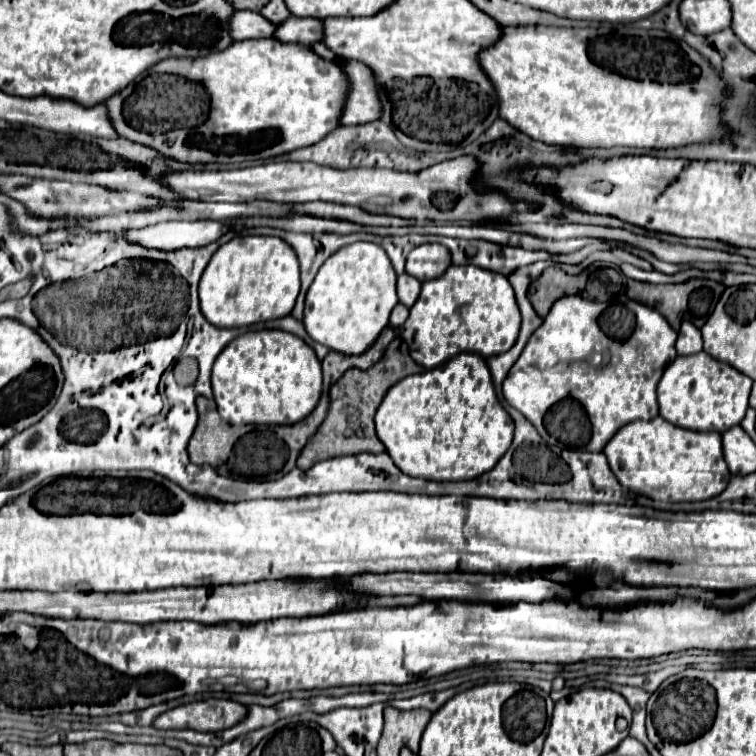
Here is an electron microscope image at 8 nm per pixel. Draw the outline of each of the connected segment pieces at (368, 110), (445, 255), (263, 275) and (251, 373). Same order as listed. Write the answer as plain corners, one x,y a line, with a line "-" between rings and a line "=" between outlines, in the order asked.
343,61
341,69
347,75
349,91
339,125
359,125
379,119
379,97
375,97
371,69
359,61
=
425,243
415,247
409,253
405,273
423,283
423,281
439,277
449,265
451,265
451,253
447,247
437,243
431,243
431,245
=
235,237
231,239
227,245
221,245
215,255
211,257
207,269
203,271
203,277
199,281
199,301
201,301
201,313
205,315
205,319
215,325
215,327
225,327
225,329
231,329
231,327
249,327
249,325
255,325
259,321
271,321
271,319
281,319
281,317
287,317
291,313
291,309
295,307
295,299
299,295
299,261
295,259
295,251
285,245
285,241
277,239
277,237
=
249,331
233,339
213,365
213,395
223,421
231,425
291,425
305,419
319,403
323,393
321,361
315,351
299,337
283,331

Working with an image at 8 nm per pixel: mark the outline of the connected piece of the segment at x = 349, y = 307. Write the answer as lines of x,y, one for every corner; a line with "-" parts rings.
359,241
339,249
319,269
307,291
303,325
309,337
343,355
365,353
389,325
391,309
397,305
397,275
383,247

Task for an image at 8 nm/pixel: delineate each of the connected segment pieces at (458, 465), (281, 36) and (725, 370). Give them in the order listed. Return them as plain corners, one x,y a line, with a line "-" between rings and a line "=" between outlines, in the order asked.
459,353
459,357
441,367
405,377
399,381
399,385
393,385
377,409
375,427
379,441
385,445
393,463
405,475
429,481
475,479
491,471
513,441
513,419
507,415
495,395
487,361
477,353
=
289,17
275,27
273,39
281,43
299,43
311,45
311,41
321,41
323,27
319,19
311,17
=
705,351
689,357
677,357
665,369
657,385
659,415
683,429
725,433
727,429
739,425
745,417
751,385
753,381
747,375
739,373
723,361
709,357

